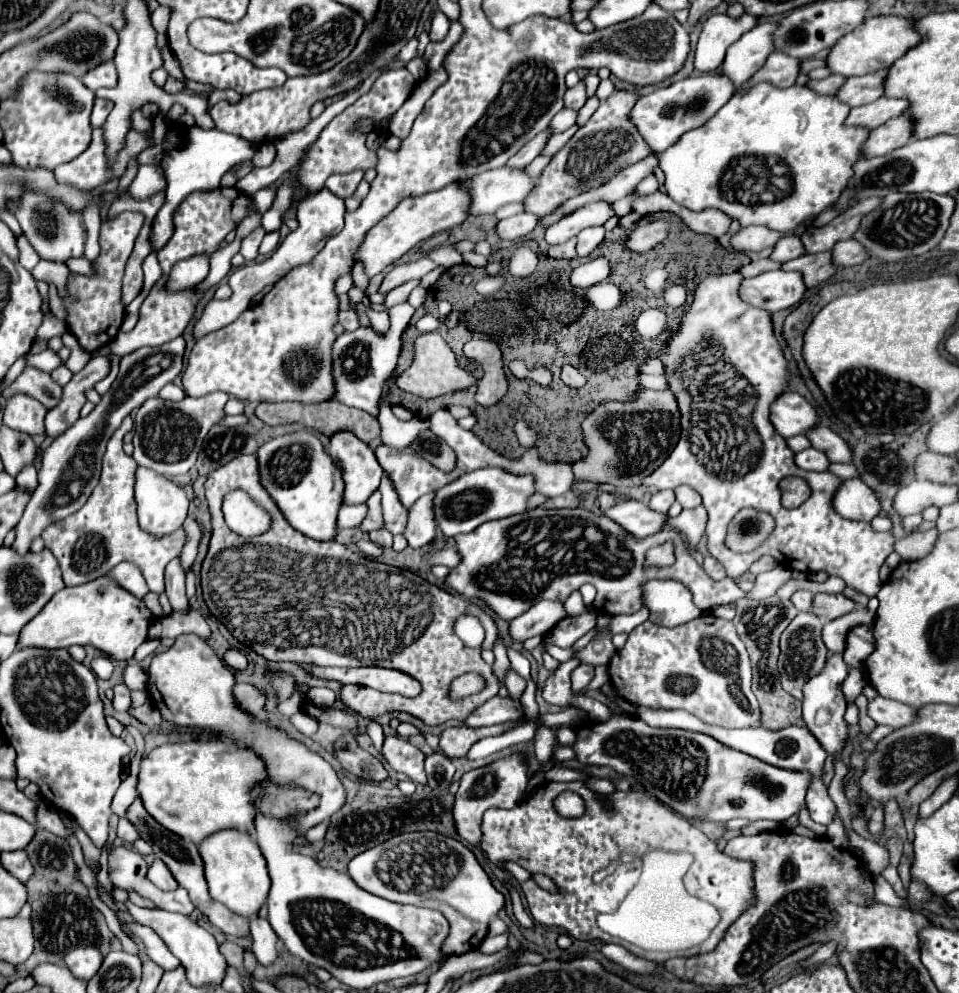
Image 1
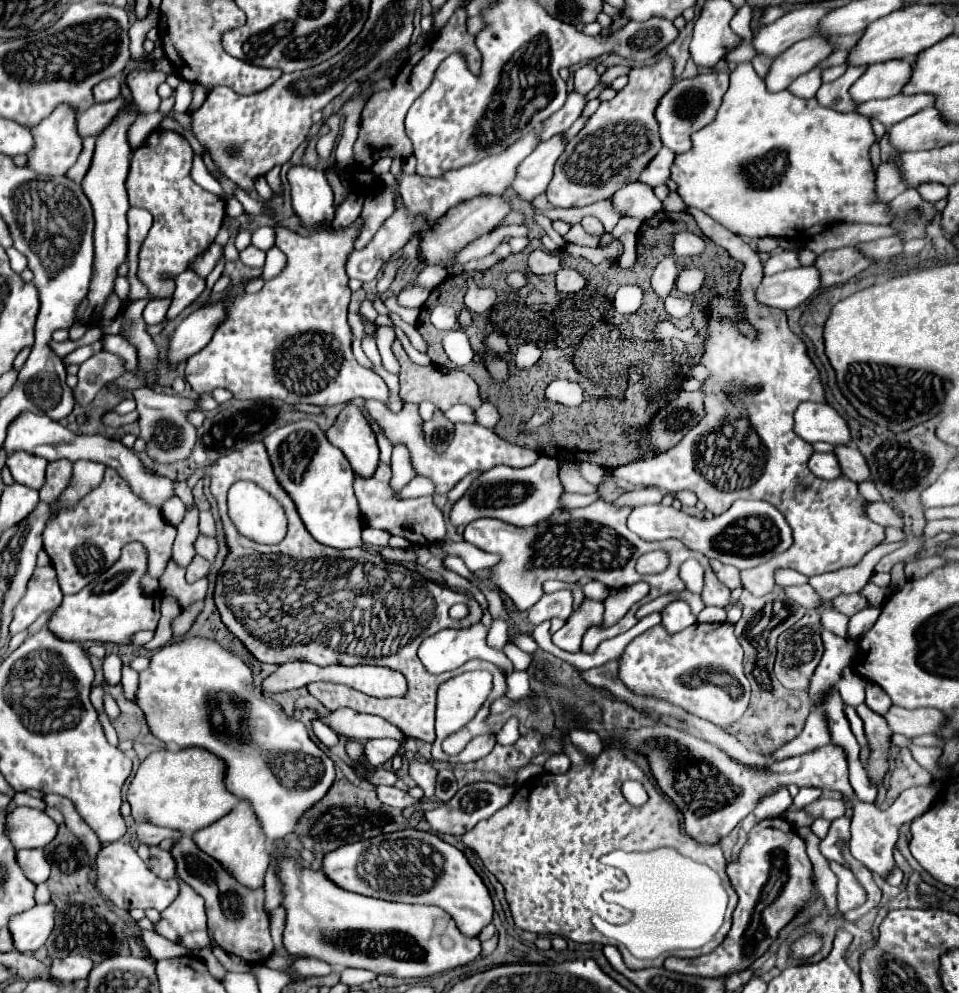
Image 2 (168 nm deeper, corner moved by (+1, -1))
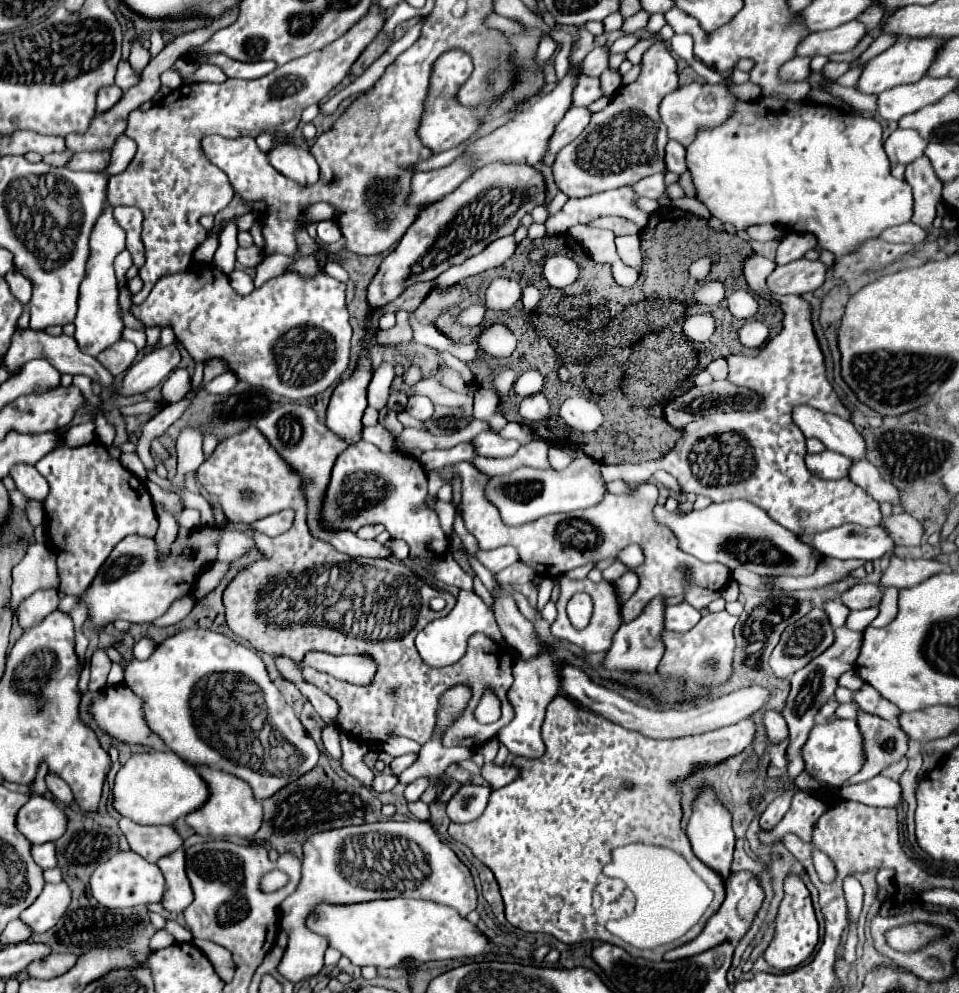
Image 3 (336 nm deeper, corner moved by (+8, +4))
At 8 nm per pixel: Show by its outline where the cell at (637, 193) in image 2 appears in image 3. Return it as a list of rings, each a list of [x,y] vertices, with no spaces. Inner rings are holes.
[[[651,174],[647,178],[641,178],[639,182],[635,182],[633,192],[637,196],[645,196],[645,198],[661,198],[663,190],[665,190],[665,182],[663,182],[663,174]]]

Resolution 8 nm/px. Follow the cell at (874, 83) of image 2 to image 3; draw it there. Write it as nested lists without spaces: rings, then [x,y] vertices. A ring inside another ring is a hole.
[[[901,38],[901,40],[897,40],[891,48],[887,48],[885,52],[881,52],[879,56],[875,56],[871,62],[865,64],[855,88],[863,94],[881,94],[895,86],[921,80],[925,76],[927,68],[931,66],[941,42],[943,40],[939,40],[939,38],[929,38],[929,40],[927,38]]]

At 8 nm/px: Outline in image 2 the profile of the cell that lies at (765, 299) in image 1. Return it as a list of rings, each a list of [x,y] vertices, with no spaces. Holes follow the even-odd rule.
[[[796,267],[764,277],[756,291],[756,299],[764,305],[786,311],[802,305],[818,289],[820,271],[816,267]]]

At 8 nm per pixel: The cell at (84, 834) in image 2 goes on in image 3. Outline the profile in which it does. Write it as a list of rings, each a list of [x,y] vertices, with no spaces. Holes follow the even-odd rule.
[[[49,774],[45,780],[47,780],[47,788],[49,788],[49,792],[51,792],[61,804],[69,806],[69,804],[73,802],[73,794],[71,794],[71,790],[67,788],[67,784],[65,784],[61,778],[55,778],[53,774]]]

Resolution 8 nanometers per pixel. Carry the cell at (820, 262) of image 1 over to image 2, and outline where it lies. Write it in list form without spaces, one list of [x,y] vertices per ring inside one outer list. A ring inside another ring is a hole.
[[[856,247],[826,251],[816,259],[816,269],[822,273],[822,287],[846,283],[860,271],[868,269],[874,261],[860,253]]]

